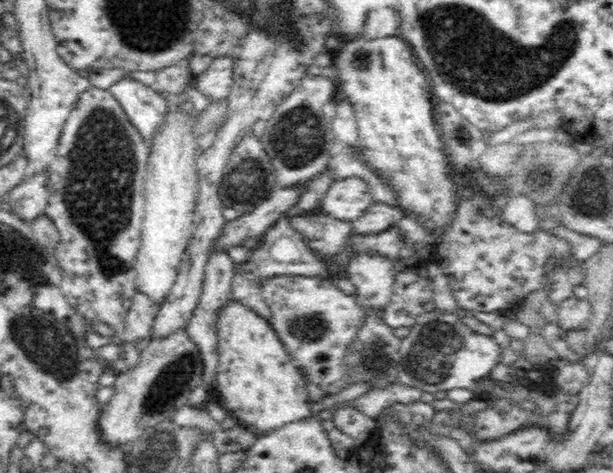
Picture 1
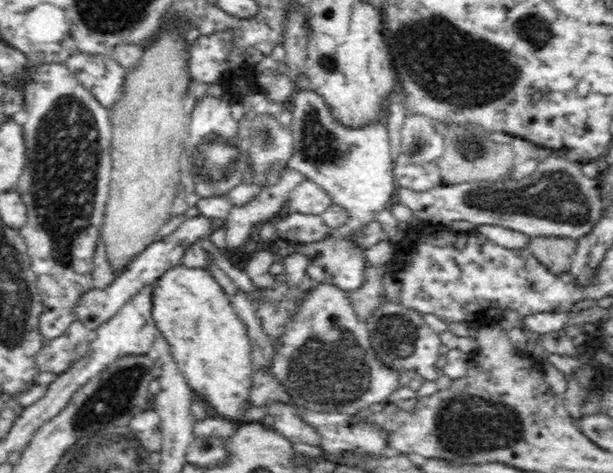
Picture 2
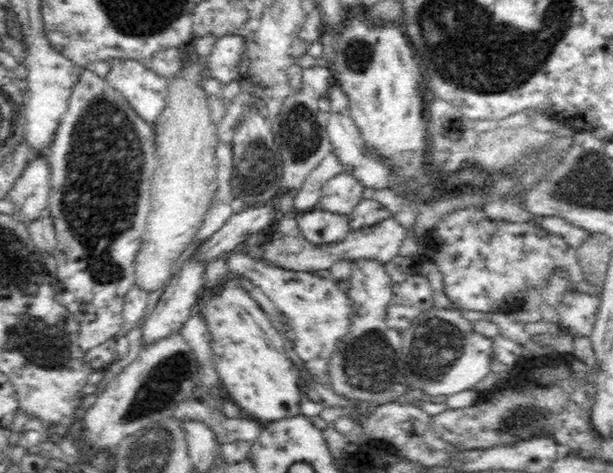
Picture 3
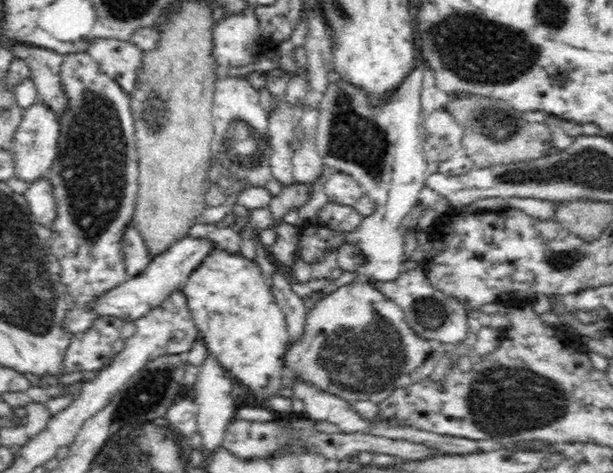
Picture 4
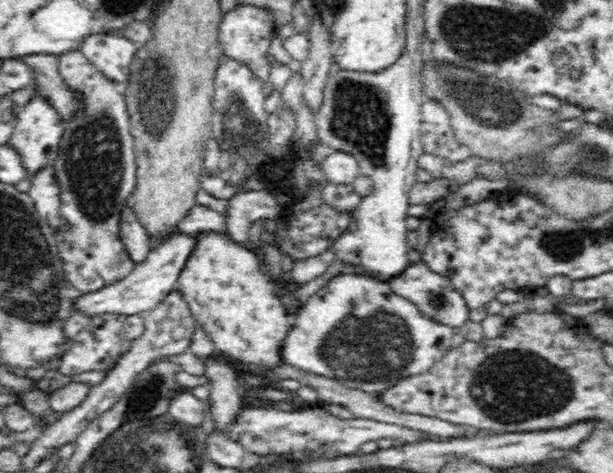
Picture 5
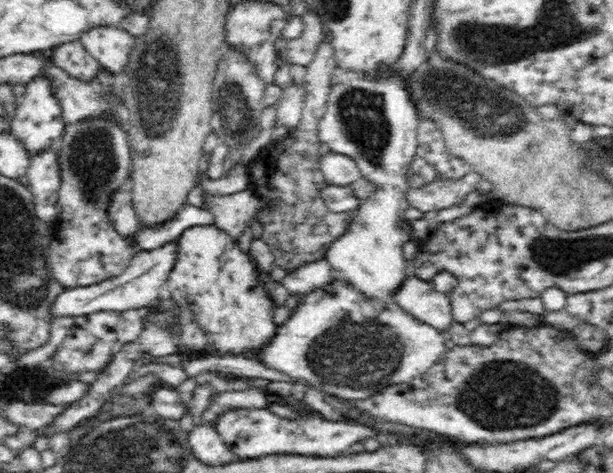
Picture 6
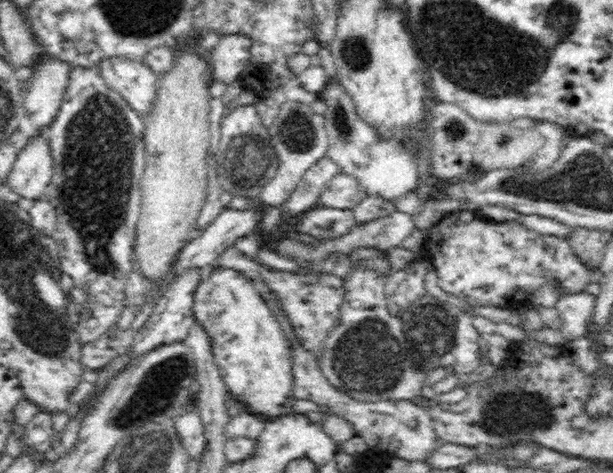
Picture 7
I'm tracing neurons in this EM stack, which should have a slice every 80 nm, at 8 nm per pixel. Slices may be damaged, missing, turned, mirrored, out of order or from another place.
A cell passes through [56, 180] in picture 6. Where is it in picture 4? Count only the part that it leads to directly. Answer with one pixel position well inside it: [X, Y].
[40, 198]

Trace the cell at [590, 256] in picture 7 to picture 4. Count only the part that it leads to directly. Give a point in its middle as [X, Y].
[589, 219]

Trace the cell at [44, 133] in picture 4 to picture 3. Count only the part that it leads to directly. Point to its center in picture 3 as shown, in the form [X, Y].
[31, 194]

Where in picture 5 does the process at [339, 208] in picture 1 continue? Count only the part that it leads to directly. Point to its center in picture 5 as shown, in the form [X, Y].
[340, 168]

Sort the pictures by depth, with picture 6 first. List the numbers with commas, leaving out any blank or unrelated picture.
6, 5, 4, 2, 7, 3, 1

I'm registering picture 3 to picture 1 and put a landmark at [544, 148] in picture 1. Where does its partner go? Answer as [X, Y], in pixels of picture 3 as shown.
[544, 138]

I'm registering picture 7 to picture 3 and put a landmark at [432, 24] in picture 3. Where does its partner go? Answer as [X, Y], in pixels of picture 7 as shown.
[433, 26]

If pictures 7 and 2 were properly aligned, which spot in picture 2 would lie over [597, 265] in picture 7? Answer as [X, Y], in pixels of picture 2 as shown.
[564, 284]

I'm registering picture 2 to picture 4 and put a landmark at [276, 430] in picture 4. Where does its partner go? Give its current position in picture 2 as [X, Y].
[241, 439]

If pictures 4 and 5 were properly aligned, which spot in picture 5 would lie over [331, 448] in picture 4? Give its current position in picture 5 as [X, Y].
[346, 439]

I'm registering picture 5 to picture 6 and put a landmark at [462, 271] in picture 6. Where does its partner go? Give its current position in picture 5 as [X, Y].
[467, 259]

